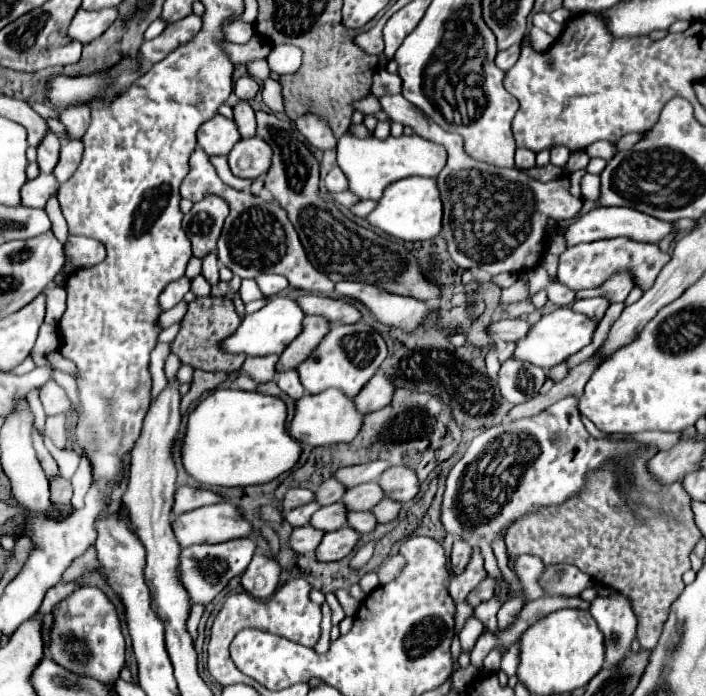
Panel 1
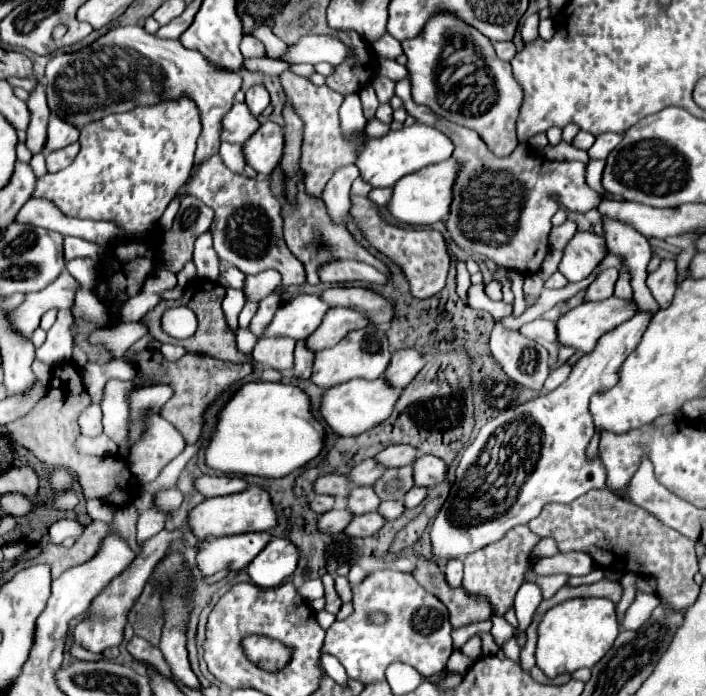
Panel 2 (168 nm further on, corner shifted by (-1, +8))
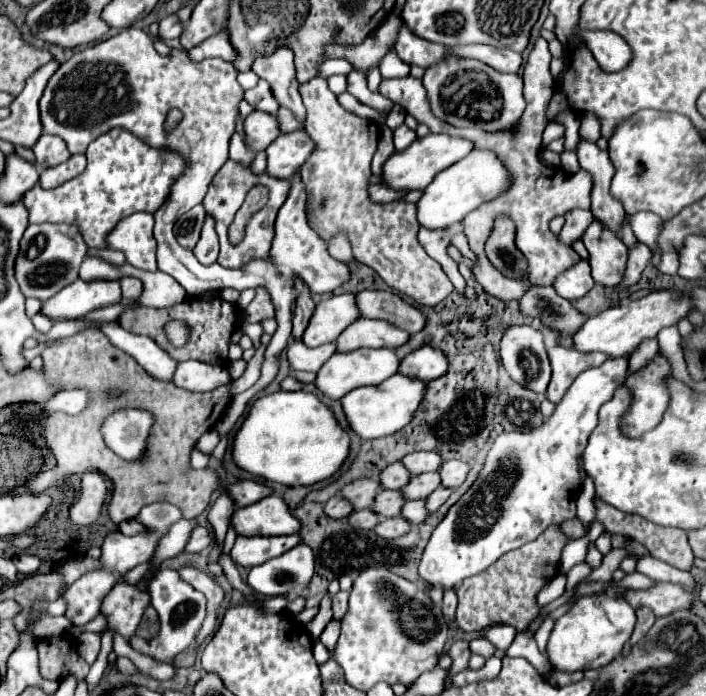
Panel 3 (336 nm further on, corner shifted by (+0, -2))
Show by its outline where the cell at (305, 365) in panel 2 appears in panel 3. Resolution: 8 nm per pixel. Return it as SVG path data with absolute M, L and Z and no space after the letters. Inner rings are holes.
M291 340L287 346L287 356L289 364L293 370L307 370L307 372L317 372L329 358L335 354L337 344L323 344L319 348L307 348L303 342Z

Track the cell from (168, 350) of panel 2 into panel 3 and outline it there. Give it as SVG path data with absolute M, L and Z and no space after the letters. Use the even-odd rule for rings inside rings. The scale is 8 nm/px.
M195 360L181 362L175 372L175 386L193 392L211 392L231 380L227 366L213 366Z

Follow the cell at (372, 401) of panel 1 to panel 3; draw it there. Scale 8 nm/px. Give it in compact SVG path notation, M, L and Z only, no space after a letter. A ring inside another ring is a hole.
M423 346L411 352L409 356L405 356L399 368L401 374L415 374L417 378L423 378L425 382L441 378L447 370L449 370L447 354L431 346Z

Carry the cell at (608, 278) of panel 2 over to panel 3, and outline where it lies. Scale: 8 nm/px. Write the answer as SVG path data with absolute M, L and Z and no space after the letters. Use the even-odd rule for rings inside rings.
M593 220L583 234L583 244L591 254L589 264L593 270L593 280L609 288L619 286L627 264L627 248L621 238L601 222Z

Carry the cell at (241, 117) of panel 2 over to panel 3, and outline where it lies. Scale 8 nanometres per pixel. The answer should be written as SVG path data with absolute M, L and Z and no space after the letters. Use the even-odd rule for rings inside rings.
M255 110L253 114L245 118L245 144L253 152L265 150L279 134L281 130L279 130L279 120L275 114Z

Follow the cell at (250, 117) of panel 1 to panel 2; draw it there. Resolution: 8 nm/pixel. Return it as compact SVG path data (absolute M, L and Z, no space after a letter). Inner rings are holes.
M252 86L246 92L246 104L254 116L260 116L262 110L270 104L270 96L268 96L266 88L264 86Z

